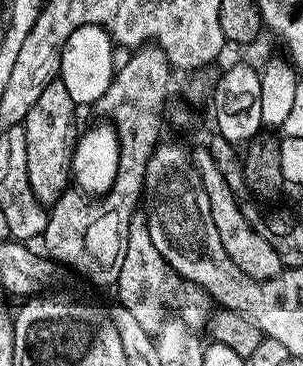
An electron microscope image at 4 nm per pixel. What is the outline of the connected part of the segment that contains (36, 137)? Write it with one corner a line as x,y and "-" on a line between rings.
56,79
49,83
49,87
45,87
45,91
41,91
41,95
37,95
37,103
29,107
29,115
23,120
22,126
27,132
25,167
29,171
29,187
33,187
33,195
44,207
57,203
72,180
71,157
75,153
77,140
75,113
77,107
65,83

